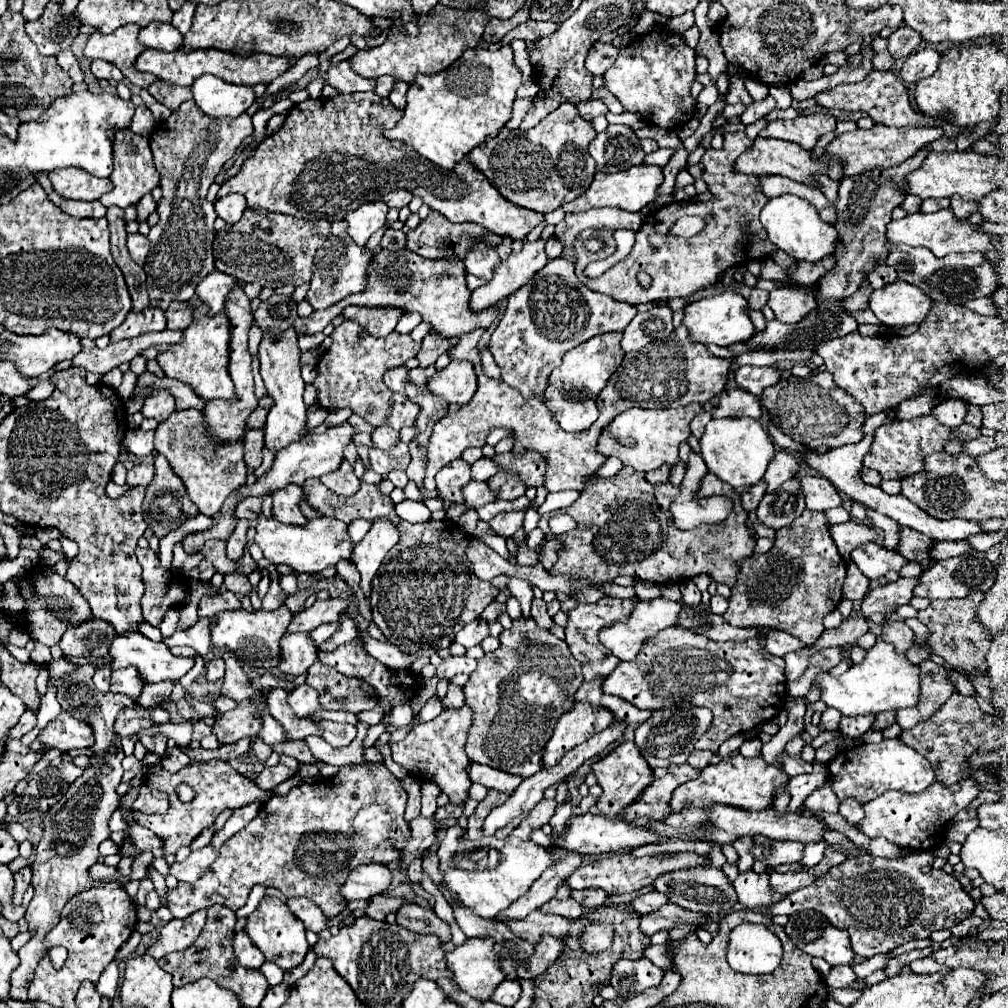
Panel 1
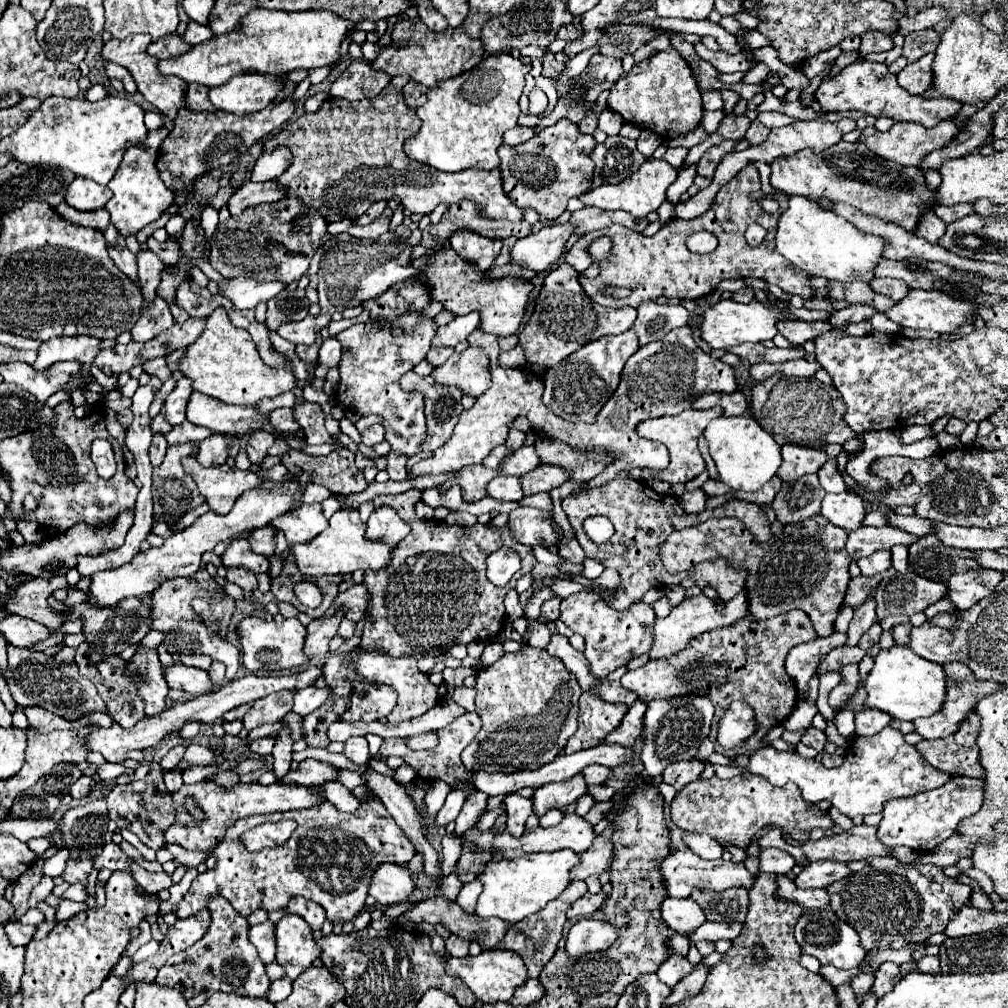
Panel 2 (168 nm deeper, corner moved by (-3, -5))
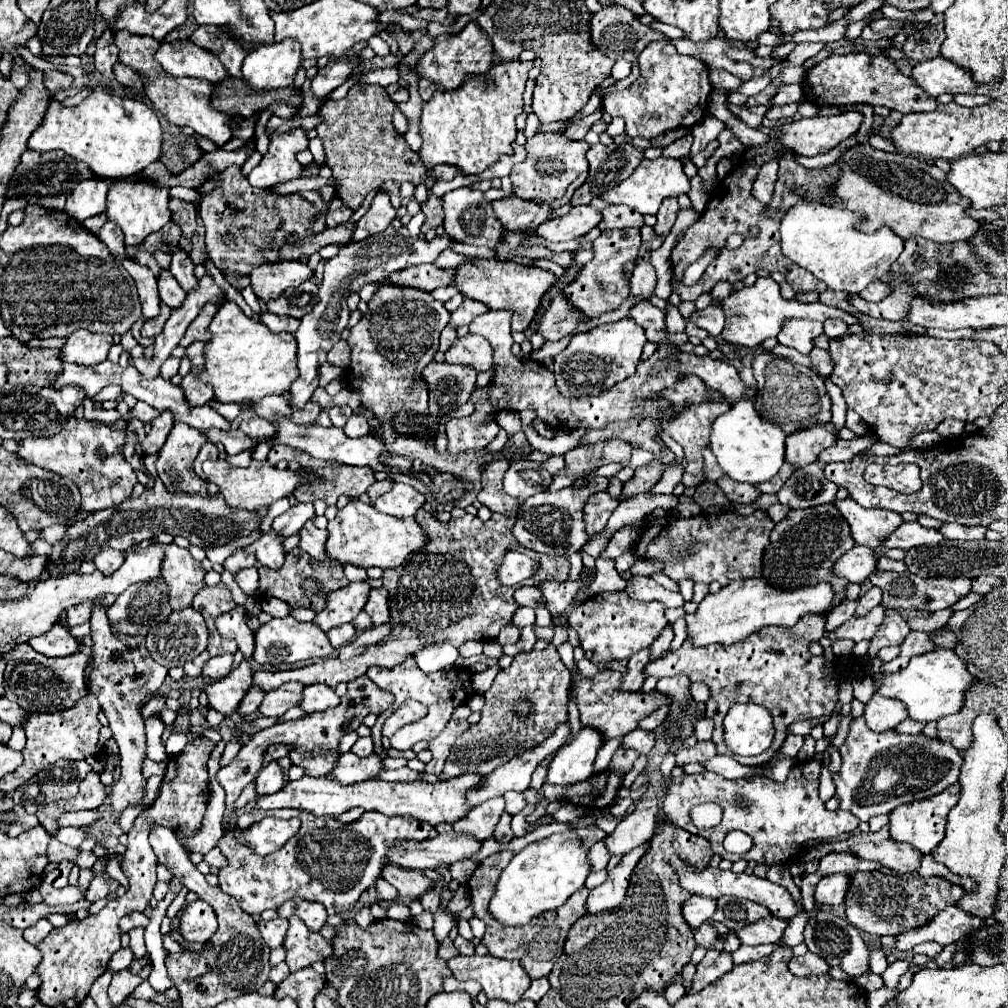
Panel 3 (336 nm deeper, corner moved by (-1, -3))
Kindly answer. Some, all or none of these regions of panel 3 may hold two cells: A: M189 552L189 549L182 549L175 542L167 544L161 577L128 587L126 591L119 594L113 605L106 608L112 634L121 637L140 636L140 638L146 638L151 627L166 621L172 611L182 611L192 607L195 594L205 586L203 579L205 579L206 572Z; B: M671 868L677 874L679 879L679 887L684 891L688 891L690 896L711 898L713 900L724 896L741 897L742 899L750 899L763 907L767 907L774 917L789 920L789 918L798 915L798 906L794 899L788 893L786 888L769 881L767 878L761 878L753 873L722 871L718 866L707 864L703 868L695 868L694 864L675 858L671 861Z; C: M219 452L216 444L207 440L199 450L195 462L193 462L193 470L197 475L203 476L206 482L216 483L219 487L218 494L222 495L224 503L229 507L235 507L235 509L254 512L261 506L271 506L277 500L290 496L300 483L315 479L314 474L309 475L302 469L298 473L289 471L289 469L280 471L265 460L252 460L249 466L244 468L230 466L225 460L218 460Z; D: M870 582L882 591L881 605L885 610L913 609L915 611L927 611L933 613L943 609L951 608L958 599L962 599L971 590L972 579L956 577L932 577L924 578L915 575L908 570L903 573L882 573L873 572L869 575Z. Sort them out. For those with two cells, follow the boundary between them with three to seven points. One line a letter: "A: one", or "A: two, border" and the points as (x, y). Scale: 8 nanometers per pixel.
A: two, border (161, 576), (167, 587), (168, 604), (172, 610)
B: one
C: two, border (217, 460), (209, 459), (201, 467), (203, 475)
D: one

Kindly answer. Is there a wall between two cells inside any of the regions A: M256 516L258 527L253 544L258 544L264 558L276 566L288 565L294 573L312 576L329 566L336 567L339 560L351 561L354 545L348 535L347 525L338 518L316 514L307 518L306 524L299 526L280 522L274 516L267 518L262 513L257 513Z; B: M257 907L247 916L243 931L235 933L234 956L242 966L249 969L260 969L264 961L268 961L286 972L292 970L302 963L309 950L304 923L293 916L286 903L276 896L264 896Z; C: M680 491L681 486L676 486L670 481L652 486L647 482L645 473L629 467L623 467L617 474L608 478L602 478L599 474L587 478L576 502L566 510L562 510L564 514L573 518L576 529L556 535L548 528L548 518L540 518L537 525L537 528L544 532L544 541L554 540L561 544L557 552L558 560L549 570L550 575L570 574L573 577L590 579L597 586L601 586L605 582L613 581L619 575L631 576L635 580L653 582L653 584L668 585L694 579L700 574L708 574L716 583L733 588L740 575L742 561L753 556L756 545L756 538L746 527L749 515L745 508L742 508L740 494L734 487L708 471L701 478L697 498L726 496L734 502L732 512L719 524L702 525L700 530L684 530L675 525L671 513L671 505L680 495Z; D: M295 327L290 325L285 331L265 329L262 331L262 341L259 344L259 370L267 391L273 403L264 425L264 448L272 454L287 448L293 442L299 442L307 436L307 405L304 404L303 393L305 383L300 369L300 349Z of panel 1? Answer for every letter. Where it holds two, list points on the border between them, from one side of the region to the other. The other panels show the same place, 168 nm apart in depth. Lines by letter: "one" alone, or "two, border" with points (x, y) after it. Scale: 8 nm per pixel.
A: one
B: two, border (243, 931), (255, 945), (266, 960)
C: one
D: one

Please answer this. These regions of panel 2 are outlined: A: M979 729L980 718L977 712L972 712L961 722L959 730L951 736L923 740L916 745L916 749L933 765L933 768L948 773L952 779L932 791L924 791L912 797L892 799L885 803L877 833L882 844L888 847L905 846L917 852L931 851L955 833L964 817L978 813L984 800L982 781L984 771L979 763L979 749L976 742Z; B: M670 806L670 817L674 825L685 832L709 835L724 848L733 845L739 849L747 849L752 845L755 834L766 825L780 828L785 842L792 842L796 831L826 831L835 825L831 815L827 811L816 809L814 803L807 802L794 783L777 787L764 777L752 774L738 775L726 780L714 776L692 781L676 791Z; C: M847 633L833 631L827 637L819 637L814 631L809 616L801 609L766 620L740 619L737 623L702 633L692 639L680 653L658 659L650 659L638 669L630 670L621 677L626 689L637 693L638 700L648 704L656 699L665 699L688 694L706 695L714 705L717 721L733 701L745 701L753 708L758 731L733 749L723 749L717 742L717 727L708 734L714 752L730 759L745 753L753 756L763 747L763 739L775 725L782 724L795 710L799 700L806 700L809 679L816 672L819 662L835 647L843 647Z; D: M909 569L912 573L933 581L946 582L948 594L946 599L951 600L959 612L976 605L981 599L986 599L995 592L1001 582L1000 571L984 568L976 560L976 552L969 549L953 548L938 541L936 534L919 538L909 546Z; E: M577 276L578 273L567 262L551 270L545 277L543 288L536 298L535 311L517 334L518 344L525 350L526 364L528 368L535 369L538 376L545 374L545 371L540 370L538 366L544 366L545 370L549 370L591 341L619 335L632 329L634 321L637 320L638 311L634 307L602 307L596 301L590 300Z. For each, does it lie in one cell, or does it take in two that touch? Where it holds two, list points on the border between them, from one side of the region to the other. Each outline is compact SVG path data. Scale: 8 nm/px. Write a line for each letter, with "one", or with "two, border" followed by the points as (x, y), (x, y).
A: two, border (952, 776), (962, 775), (981, 778)
B: one
C: two, border (818, 636), (794, 645), (784, 660), (785, 670), (796, 686), (799, 699)
D: two, border (983, 567), (976, 570), (958, 572), (946, 582)
E: one

